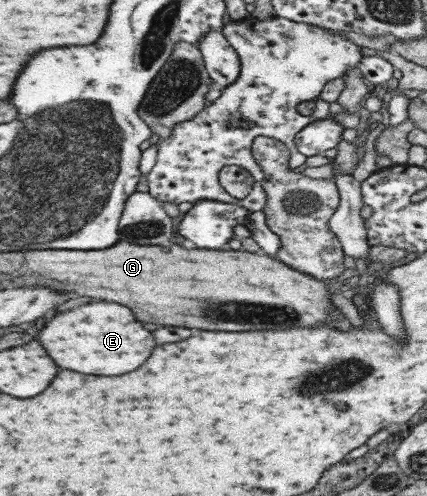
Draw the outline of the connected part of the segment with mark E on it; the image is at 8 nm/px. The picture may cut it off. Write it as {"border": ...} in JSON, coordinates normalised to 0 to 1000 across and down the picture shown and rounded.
{"border":[[[246,607],[208,611],[129,635],[105,651],[87,683],[101,692],[101,700],[110,700],[110,708],[119,708],[119,720],[129,732],[138,732],[138,740],[199,756],[288,756],[316,748],[368,700],[354,667],[344,667],[330,647],[316,647],[302,619]]]}

